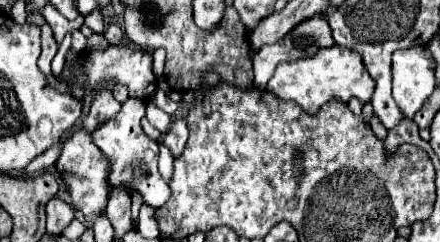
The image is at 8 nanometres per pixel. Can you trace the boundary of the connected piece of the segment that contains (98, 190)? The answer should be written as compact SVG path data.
M79 128L77 132L73 132L69 136L55 168L61 176L61 180L69 188L69 198L71 198L71 204L73 204L75 210L83 212L89 218L101 216L101 212L105 212L109 192L111 192L111 186L109 186L109 168L111 168L111 164L109 164L109 158L93 144L91 136L83 128Z

